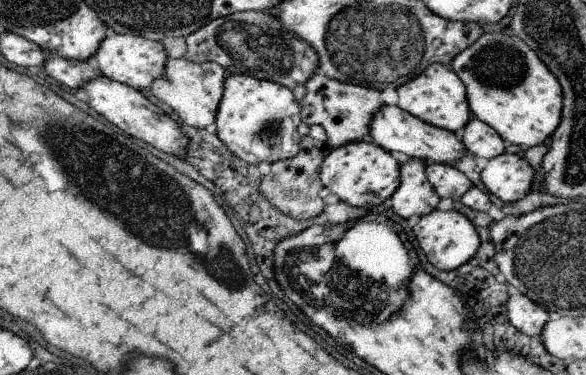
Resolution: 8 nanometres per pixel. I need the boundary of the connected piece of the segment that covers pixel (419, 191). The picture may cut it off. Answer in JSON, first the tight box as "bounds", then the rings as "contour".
{"bounds":[391,158,441,220],"contour":[[[410,158],[401,165],[399,188],[391,195],[391,210],[403,220],[413,215],[425,216],[433,212],[441,198],[437,196],[425,174],[426,162]]]}

